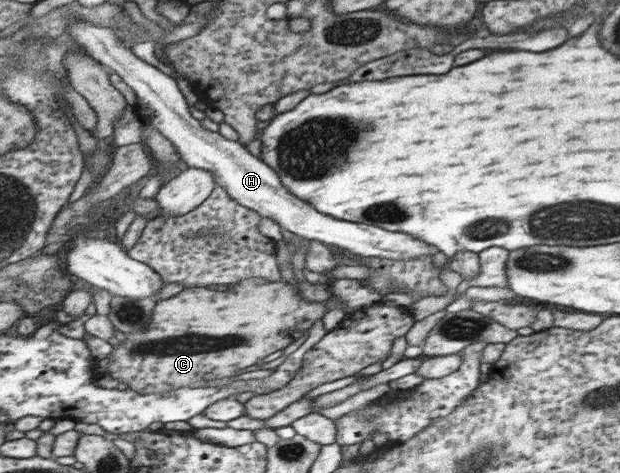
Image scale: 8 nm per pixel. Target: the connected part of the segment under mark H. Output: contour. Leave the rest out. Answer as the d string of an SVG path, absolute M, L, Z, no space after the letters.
M73 17L68 24L68 29L68 33L72 33L76 40L88 49L89 54L108 67L111 72L117 72L123 76L124 80L137 92L138 106L143 114L180 149L186 166L212 171L216 175L218 185L225 187L237 203L257 212L261 218L273 219L285 231L304 239L318 240L334 249L340 251L345 249L359 256L410 260L434 256L438 252L433 245L429 246L407 233L393 233L393 231L385 231L381 227L373 227L365 223L339 221L339 219L333 219L329 215L315 211L305 201L293 197L283 187L277 173L259 157L253 156L245 145L229 140L227 136L221 134L221 131L210 131L203 127L201 120L193 117L191 105L179 87L177 76L167 75L159 67L137 57L113 28L98 26L94 22Z

